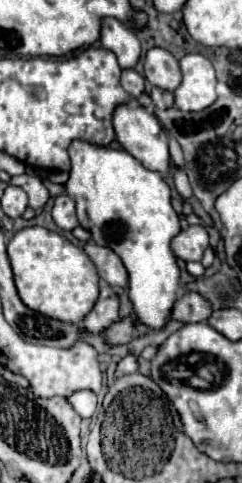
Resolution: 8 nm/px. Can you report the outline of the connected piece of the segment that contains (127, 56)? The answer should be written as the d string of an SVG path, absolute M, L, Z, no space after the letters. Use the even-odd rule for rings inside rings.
M104 19L102 23L102 47L112 51L122 69L134 69L140 59L140 41L136 33L118 23L116 19Z

